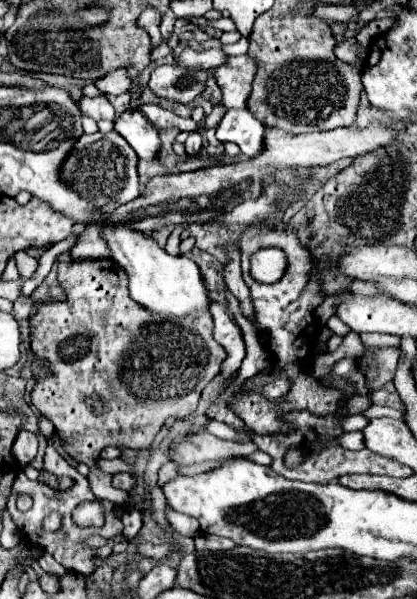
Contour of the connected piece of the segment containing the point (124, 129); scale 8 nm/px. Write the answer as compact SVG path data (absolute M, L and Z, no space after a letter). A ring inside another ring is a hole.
M128 110L114 122L116 132L126 138L126 142L136 150L138 158L154 160L160 148L158 130L140 110Z

